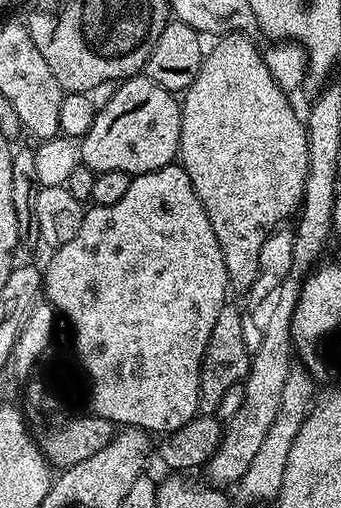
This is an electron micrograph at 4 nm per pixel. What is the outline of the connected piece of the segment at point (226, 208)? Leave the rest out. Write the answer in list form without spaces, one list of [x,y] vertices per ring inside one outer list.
[[[231,32],[221,36],[215,43],[217,45],[212,50],[209,48],[205,52],[204,62],[200,65],[200,70],[194,79],[194,83],[190,83],[190,87],[184,90],[182,94],[180,107],[182,127],[180,128],[178,161],[179,164],[184,166],[186,175],[190,175],[190,183],[210,219],[210,227],[214,227],[214,235],[218,235],[218,247],[222,247],[222,259],[226,263],[226,271],[228,272],[231,288],[233,290],[241,289],[241,291],[247,291],[254,283],[256,272],[259,269],[259,252],[262,250],[263,241],[277,228],[283,226],[288,221],[288,216],[291,218],[299,210],[300,203],[304,199],[306,175],[308,174],[308,130],[301,114],[299,117],[296,114],[295,107],[288,102],[288,99],[290,99],[289,94],[280,88],[274,76],[271,75],[270,68],[267,67],[264,61],[261,46],[256,46],[257,42],[253,38],[241,32]]]

